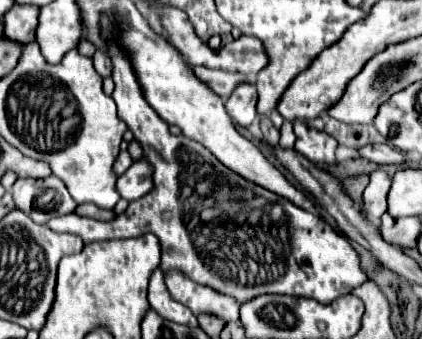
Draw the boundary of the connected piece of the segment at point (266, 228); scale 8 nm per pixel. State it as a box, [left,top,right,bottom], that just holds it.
[47,42,367,304]

